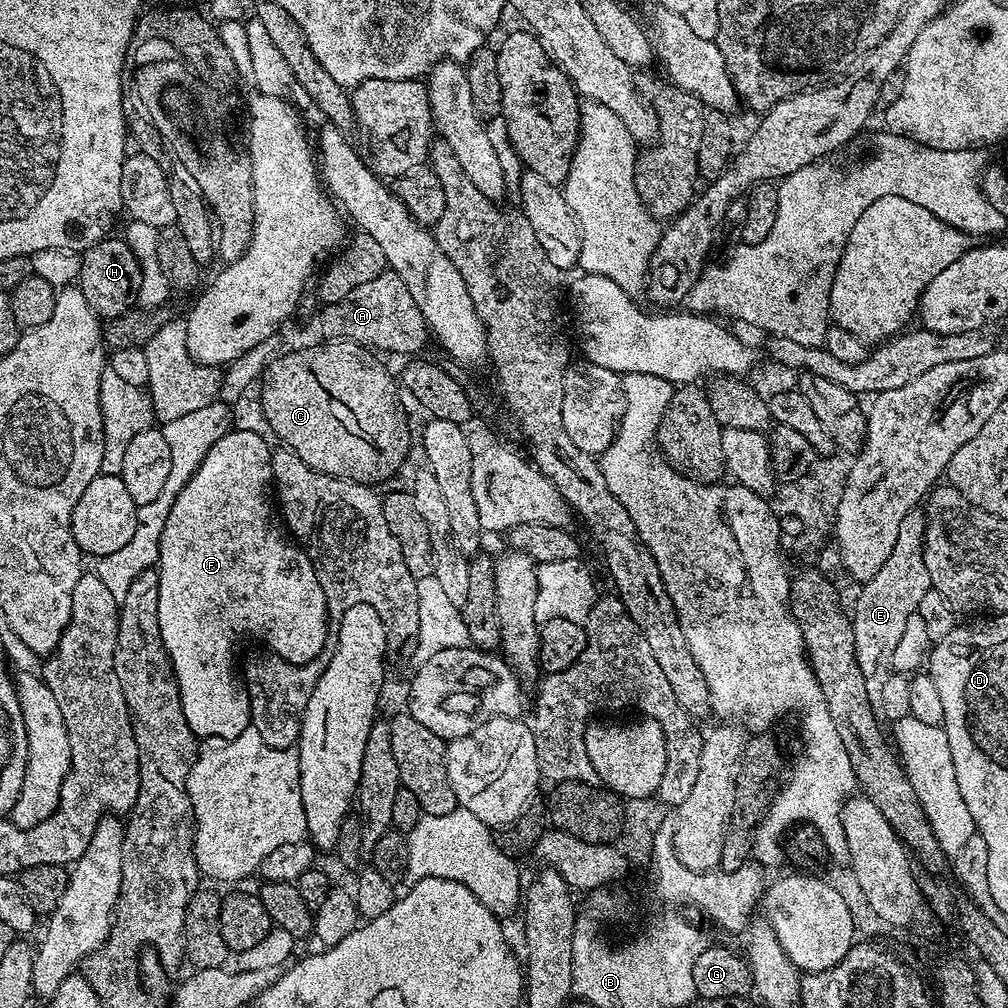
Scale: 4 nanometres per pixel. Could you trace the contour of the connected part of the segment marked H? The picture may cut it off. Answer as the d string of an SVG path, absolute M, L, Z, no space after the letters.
M127 239L100 240L84 249L79 261L78 286L92 312L109 322L133 309L140 294L140 263Z

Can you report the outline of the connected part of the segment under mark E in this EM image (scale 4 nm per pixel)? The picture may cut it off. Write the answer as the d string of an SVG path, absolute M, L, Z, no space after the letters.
M913 510L906 514L906 518L902 518L902 526L898 526L898 542L894 542L890 558L886 558L882 568L872 578L863 581L861 588L864 589L856 596L856 609L850 612L854 654L872 702L879 701L882 682L886 682L890 674L894 646L898 646L909 620L916 616L916 607L918 602L922 602L922 594L930 590L923 550L925 527L926 516L923 511Z

